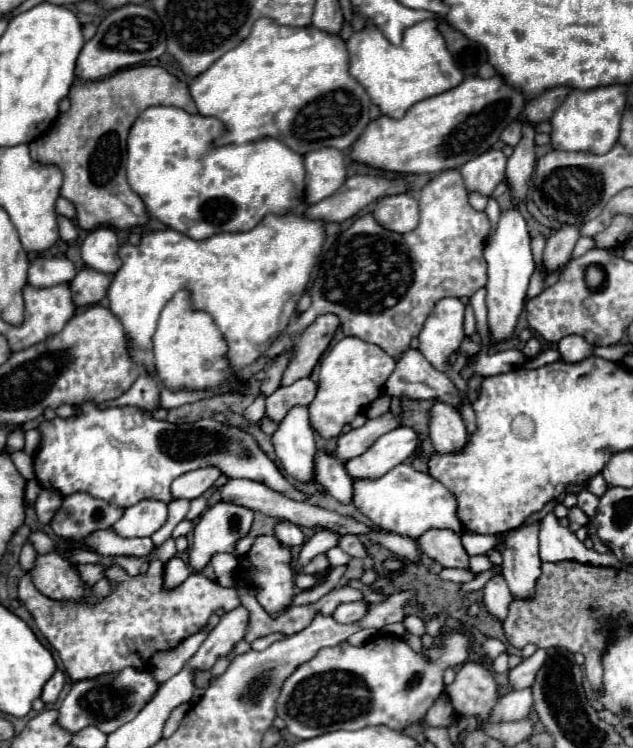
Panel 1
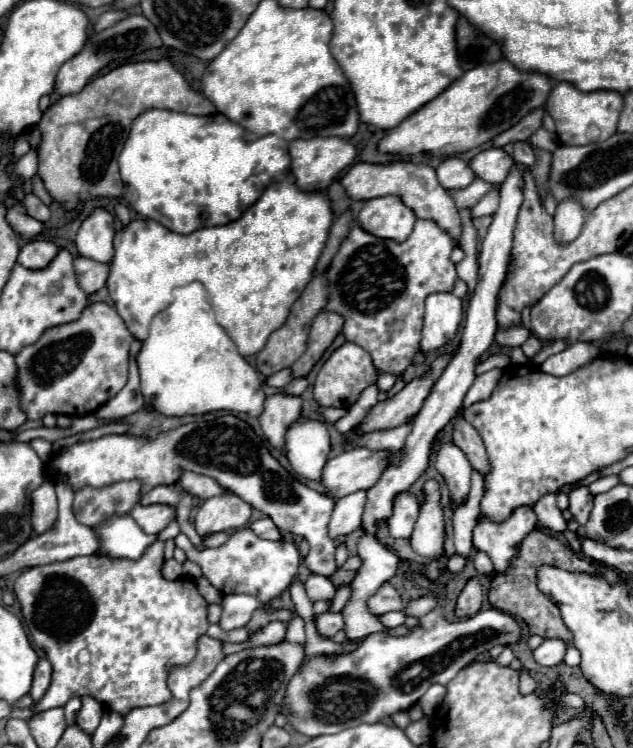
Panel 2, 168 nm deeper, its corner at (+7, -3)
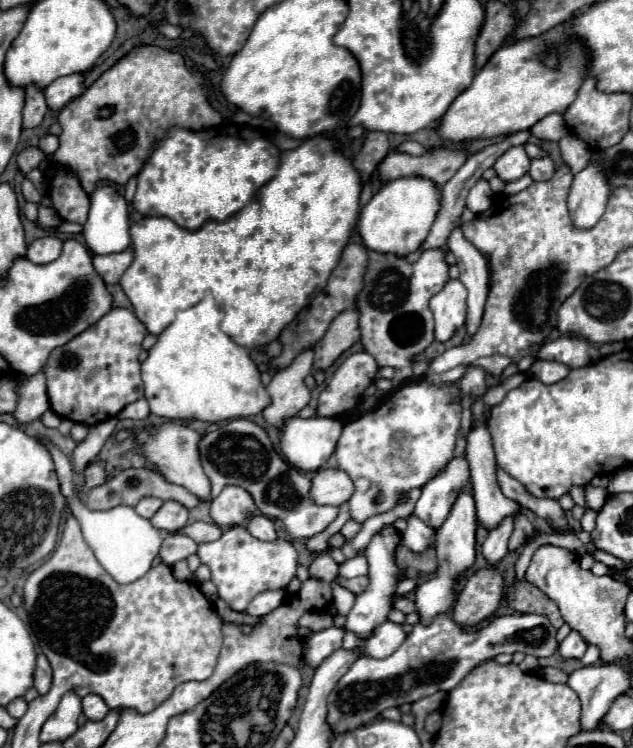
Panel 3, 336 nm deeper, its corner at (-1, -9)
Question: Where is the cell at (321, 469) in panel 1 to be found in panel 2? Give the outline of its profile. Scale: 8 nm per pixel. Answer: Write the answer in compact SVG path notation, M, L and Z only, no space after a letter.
M302 419L296 421L288 427L286 437L284 437L284 453L294 469L296 475L304 479L320 479L320 469L324 469L328 461L328 451L330 451L330 435L328 435L328 425L316 419Z

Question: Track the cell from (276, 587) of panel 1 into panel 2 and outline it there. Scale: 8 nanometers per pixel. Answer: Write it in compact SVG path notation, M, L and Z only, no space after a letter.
M250 527L234 531L228 537L228 541L220 547L196 549L184 533L180 533L174 541L176 541L176 547L180 547L188 555L190 561L194 561L202 567L204 577L222 595L246 593L246 595L254 595L264 605L270 603L272 599L276 599L282 591L286 591L290 587L290 583L294 581L294 577L298 573L298 565L302 559L298 553L298 547L292 541L286 541L286 539L266 541L266 539L256 537L256 533L252 533Z

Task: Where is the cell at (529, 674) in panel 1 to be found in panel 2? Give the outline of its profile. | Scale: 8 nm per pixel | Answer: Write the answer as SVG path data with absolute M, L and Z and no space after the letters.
M546 639L536 651L534 651L534 659L540 663L540 665L558 665L564 661L564 655L566 655L566 649L568 649L568 643L562 641L562 639Z

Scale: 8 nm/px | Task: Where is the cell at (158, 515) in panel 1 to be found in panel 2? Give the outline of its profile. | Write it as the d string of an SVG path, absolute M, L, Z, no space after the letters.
M136 505L130 515L134 521L142 527L144 533L156 535L162 529L168 527L168 523L174 519L174 507L170 505Z

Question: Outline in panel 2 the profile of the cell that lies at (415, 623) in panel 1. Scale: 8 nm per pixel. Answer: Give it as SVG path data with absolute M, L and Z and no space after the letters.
M390 611L390 613L380 615L378 619L382 621L382 625L384 625L384 627L398 627L398 625L402 625L402 623L404 623L406 615L404 615L404 611Z

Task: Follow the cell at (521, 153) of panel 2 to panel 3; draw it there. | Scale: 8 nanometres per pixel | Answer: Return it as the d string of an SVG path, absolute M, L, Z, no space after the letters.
M540 157L540 159L532 159L528 173L534 181L546 181L554 175L554 171L556 171L556 165L552 163L552 159L550 157Z

